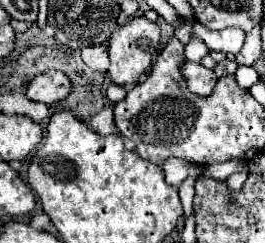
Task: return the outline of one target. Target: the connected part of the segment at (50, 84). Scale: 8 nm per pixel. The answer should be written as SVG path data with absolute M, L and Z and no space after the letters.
M45 71L37 77L33 77L33 81L29 83L25 95L31 101L41 101L41 103L57 103L61 99L65 99L71 91L71 81L67 79L65 73L61 71Z

